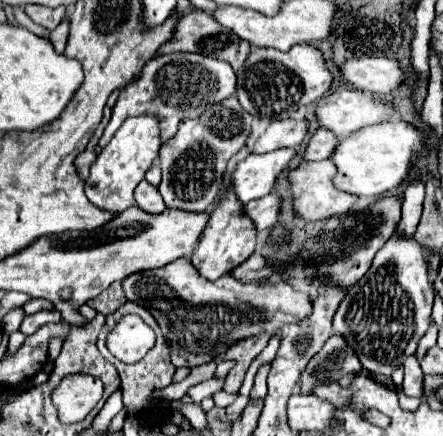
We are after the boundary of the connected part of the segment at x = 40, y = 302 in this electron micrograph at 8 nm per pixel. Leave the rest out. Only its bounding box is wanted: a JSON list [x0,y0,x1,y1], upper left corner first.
[23,298,54,315]

